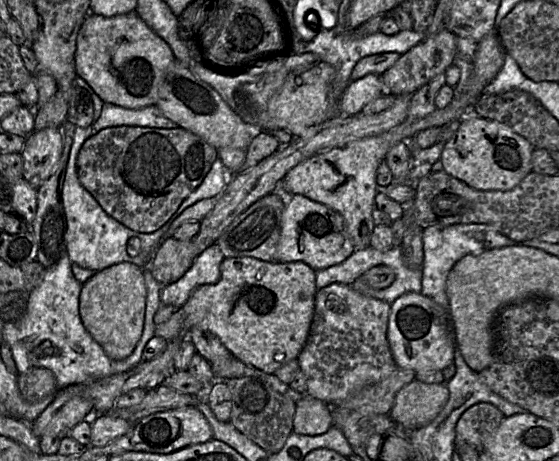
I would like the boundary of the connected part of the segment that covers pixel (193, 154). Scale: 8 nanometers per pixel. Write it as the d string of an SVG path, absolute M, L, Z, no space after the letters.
M116 126L84 142L76 167L80 183L107 215L131 230L152 233L202 183L217 158L216 148L181 127Z

